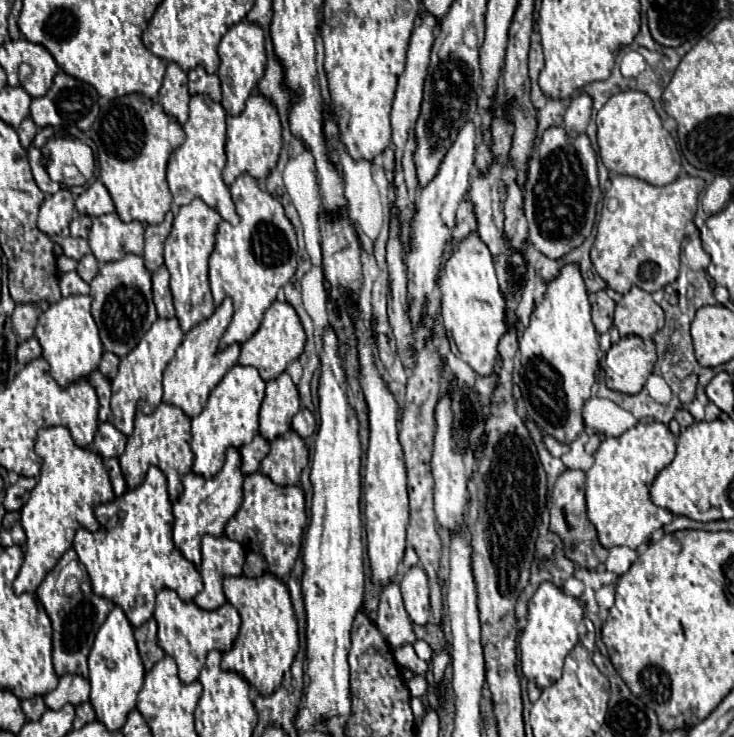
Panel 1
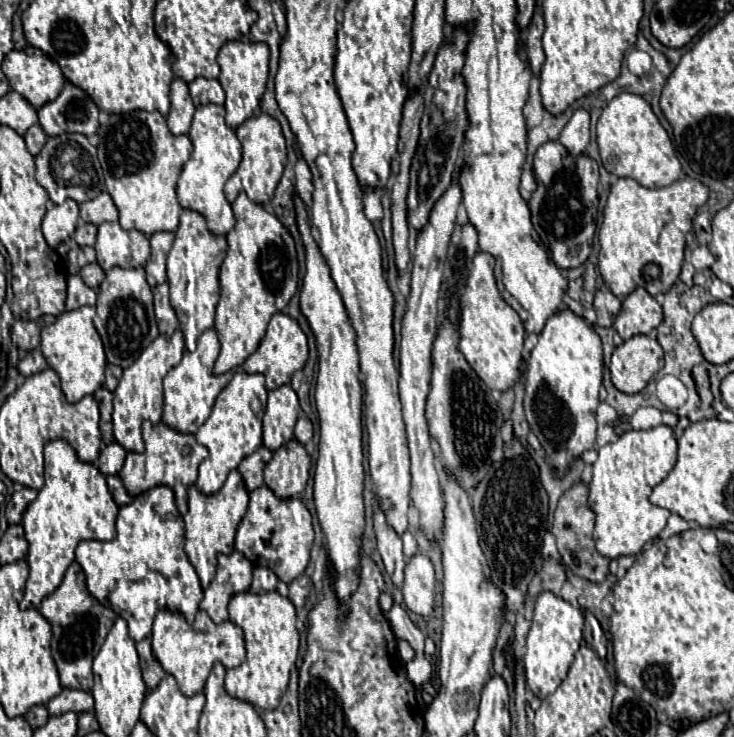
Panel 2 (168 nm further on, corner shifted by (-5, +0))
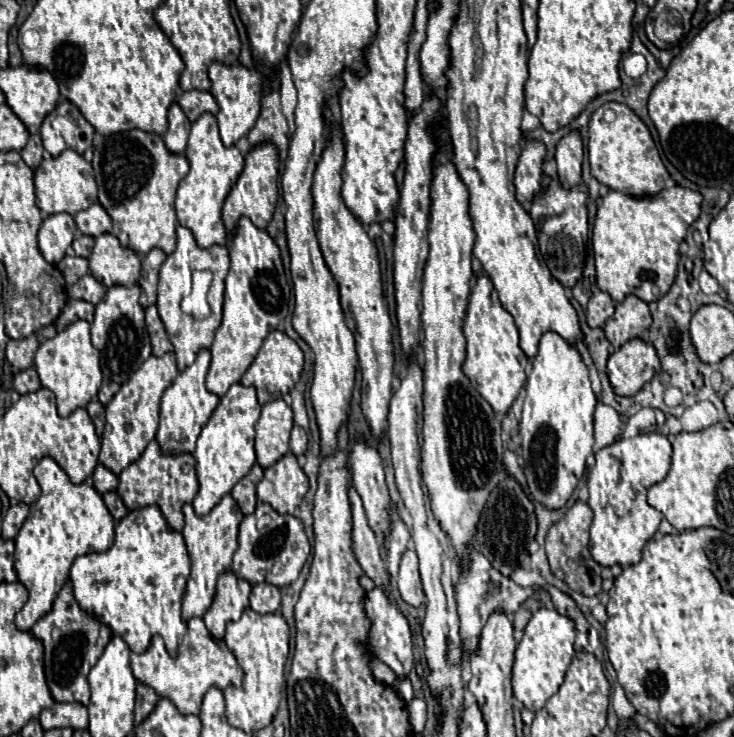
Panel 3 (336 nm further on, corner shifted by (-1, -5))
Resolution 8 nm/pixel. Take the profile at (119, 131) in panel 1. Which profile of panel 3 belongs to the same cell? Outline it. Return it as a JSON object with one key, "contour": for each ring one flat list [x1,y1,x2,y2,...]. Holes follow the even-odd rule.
{"contour":[[130,130,112,136,94,136,92,160,98,202,114,222,112,234,124,248,132,248,138,256,146,256,152,248,172,254,176,248,176,212,174,198,180,180,188,174,188,160,182,154,172,154,162,138,142,130]]}

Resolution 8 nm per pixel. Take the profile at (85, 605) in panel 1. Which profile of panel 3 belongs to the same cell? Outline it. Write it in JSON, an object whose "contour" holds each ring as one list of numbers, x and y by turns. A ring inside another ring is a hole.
{"contour":[[66,582,54,600,52,610,40,618,32,626,32,636,38,638,44,646,44,672,50,694,54,702,78,702,88,706,90,702,90,688,88,688,88,672,102,656,106,644,112,638,112,630,88,616,76,602,72,594,72,584]]}

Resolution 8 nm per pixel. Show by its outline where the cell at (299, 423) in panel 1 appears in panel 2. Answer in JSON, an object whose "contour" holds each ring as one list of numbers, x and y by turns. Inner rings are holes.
{"contour":[[302,415,302,417,298,419,296,429,294,429,294,437,296,437,302,445,306,445,306,443,312,439,312,423,310,423,310,419,308,419,306,415]]}

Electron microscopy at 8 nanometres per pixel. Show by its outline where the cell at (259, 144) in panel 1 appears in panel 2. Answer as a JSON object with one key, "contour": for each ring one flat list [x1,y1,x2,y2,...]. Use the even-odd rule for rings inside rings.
{"contour":[[258,111,236,129,236,135,242,143,242,161,240,161,240,167,236,169,236,173,228,179,228,183,224,187,226,199,232,201,232,199,236,199,236,195,240,191,246,191,246,195,254,203,266,205,272,199,274,189,276,189,276,185,282,177,282,171,284,171,284,165,286,165,286,141,282,135,282,127,274,117]]}

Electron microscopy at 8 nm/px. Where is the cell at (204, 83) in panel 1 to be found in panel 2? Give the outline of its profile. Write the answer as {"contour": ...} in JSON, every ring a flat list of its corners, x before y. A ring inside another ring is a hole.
{"contour":[[196,77,190,83,190,95,194,99,194,105,204,105,204,103,224,105,224,91,222,91,218,79]]}

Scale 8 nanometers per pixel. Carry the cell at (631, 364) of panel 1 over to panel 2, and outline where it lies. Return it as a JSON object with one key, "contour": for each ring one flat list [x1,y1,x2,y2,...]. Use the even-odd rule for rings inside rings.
{"contour":[[636,335,624,341,612,353,612,383,622,393,640,393,648,381,664,367,660,343,648,335]]}

